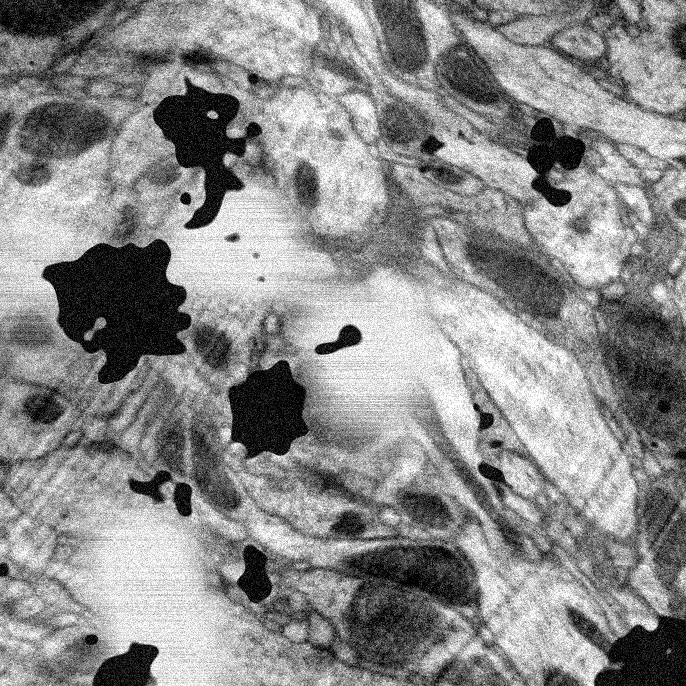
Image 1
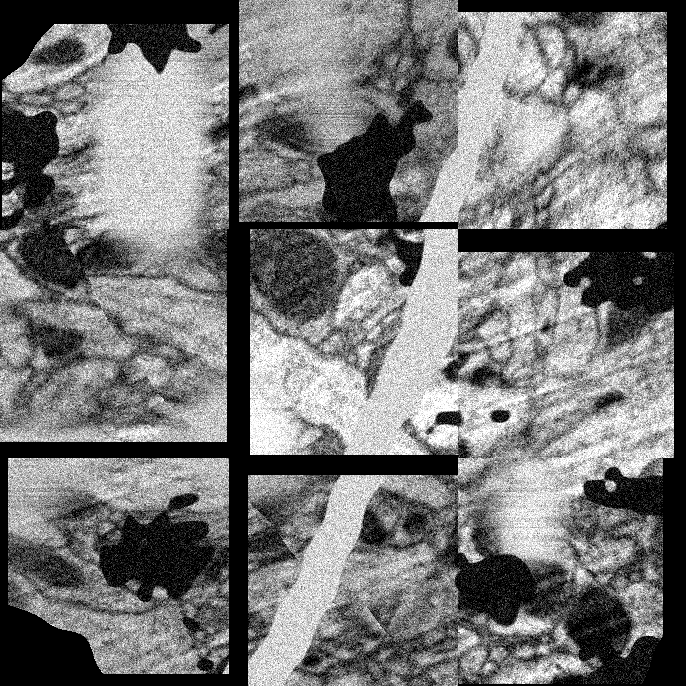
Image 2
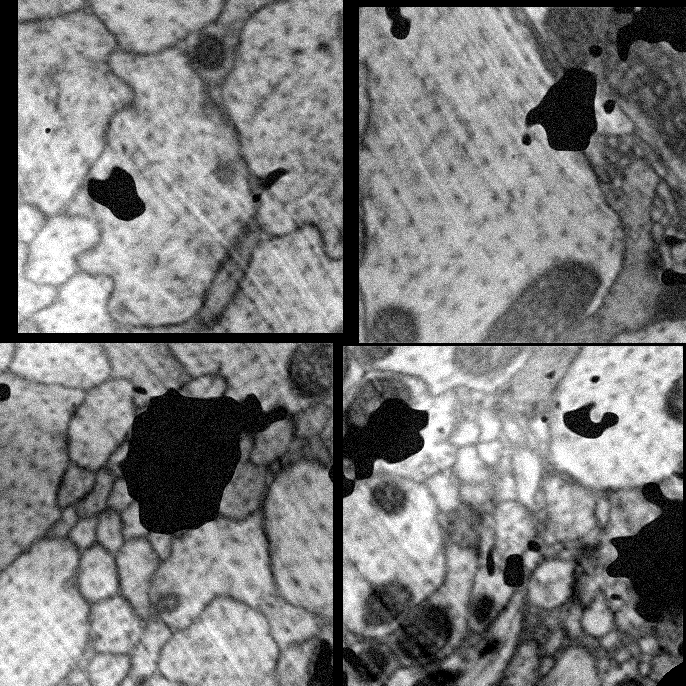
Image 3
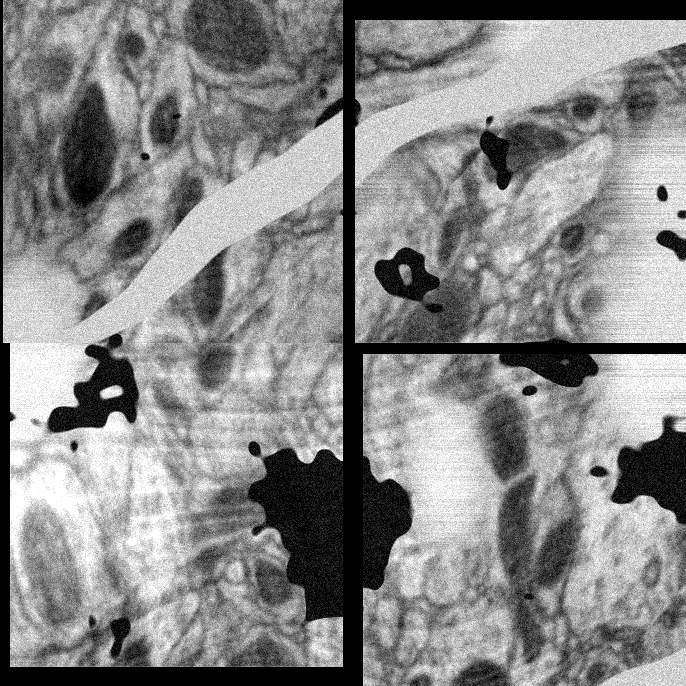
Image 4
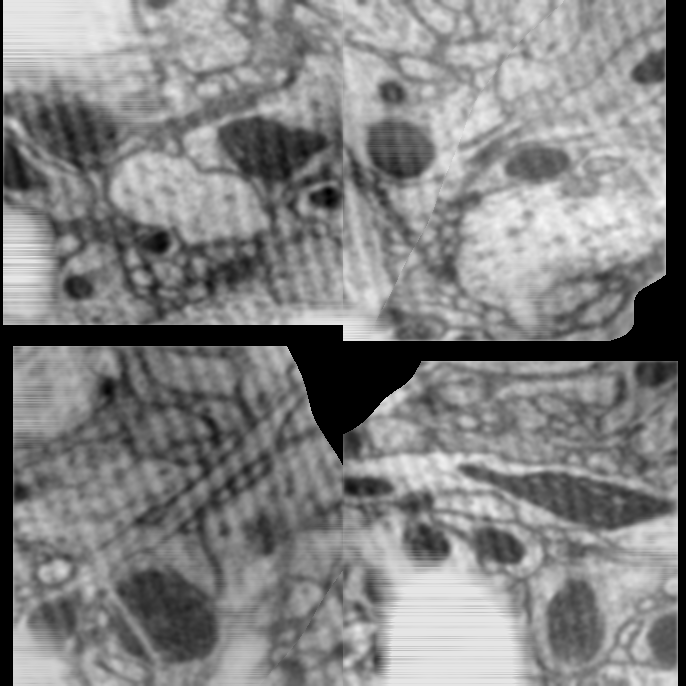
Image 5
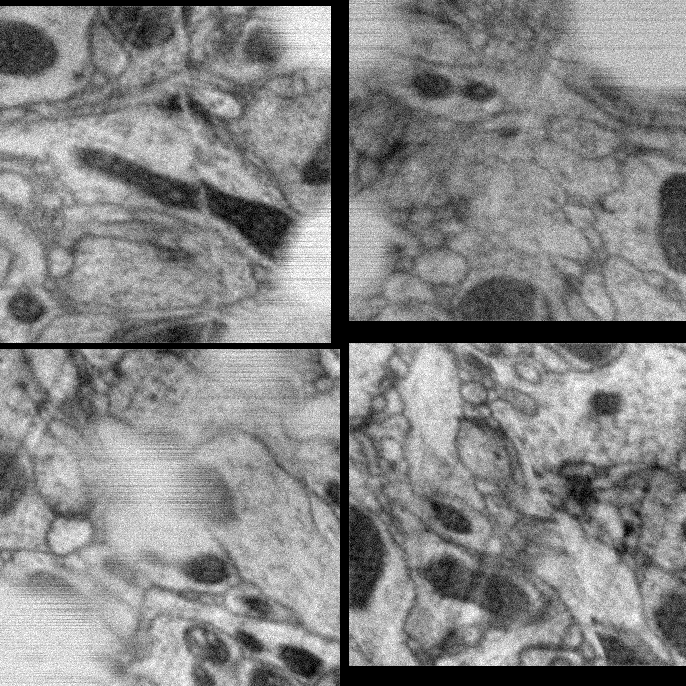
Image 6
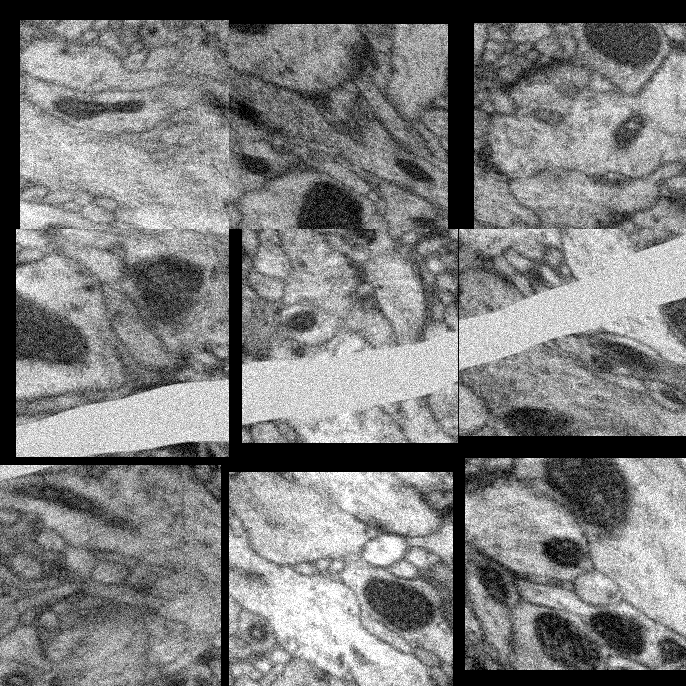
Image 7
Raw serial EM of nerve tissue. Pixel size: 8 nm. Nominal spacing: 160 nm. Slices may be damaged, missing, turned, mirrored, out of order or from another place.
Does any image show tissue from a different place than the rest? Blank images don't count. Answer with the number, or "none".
3

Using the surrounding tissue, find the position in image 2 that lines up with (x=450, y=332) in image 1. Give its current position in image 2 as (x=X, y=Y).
(x=290, y=406)

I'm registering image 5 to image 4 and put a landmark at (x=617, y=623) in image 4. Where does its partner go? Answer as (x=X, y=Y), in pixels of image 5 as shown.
(x=476, y=245)

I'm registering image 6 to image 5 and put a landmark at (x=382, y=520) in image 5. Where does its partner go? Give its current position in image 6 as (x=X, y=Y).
(x=147, y=680)

